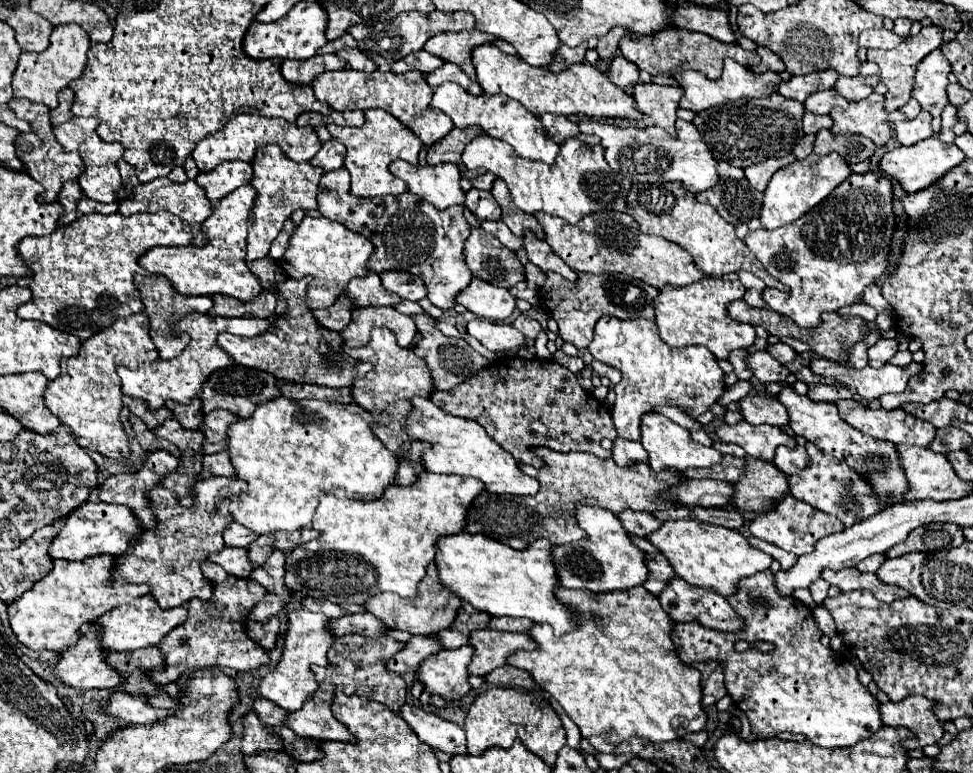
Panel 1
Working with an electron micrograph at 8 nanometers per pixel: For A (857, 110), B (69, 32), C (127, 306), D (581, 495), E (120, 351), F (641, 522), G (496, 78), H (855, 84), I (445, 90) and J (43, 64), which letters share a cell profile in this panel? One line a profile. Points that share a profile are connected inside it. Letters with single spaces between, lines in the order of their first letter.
A
B J
C
D
E
F
G
H
I

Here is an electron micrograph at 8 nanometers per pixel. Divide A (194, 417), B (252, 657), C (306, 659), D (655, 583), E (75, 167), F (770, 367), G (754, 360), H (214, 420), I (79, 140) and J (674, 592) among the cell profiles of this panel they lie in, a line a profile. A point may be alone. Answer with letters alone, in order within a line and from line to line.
A
B
C
D
E
F G
H
I
J

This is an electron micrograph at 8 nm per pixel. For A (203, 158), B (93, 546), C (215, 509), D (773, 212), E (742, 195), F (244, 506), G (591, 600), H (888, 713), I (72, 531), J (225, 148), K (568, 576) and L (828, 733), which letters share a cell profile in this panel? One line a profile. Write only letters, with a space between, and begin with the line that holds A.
A J
B I
C
D
E
F
G
H
K
L

